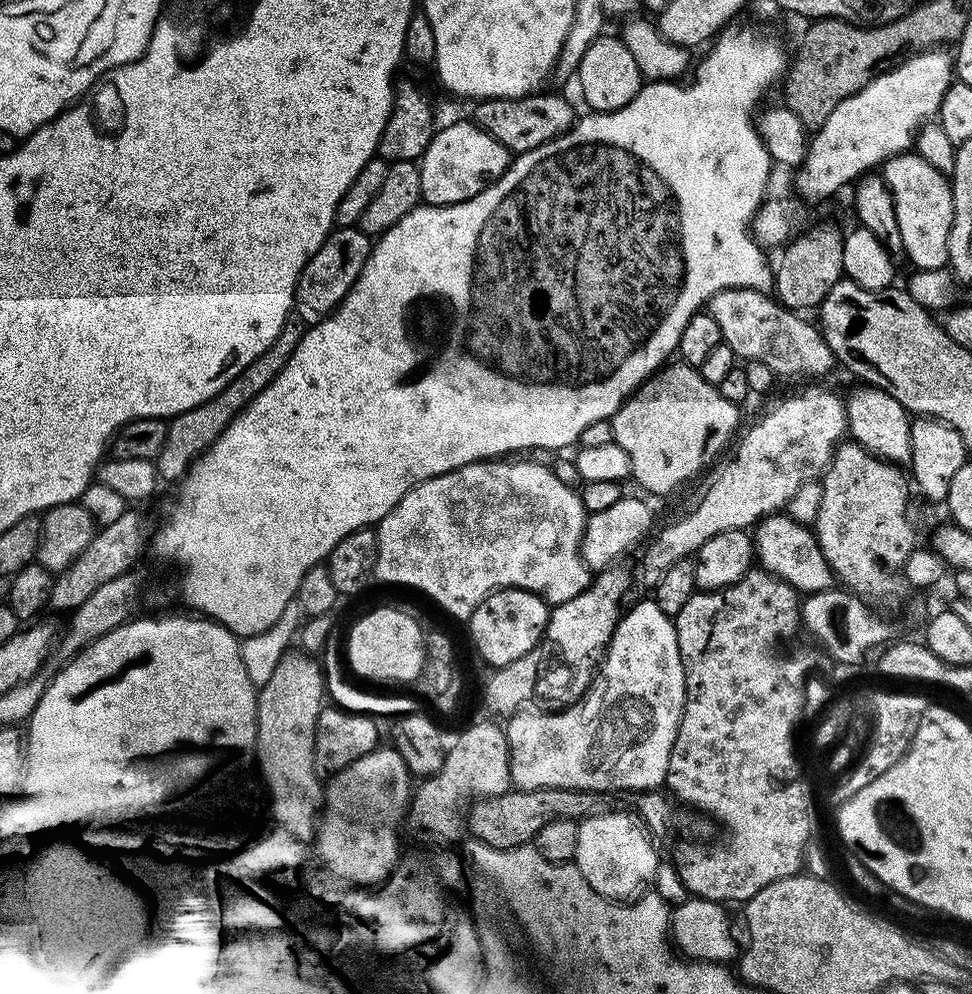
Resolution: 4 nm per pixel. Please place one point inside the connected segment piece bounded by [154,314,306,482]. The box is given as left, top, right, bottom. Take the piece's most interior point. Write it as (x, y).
(189, 433)

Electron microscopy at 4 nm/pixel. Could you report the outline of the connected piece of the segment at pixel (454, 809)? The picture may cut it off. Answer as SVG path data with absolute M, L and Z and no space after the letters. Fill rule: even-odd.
M488 720L468 727L449 745L446 762L434 776L425 777L413 791L406 814L406 826L418 840L431 838L438 844L456 841L466 826L466 814L458 809L471 800L488 799L511 791L512 762L507 731ZM469 796L472 796L469 798Z

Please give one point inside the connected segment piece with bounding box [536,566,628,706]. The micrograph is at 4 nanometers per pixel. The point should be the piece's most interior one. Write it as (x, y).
(581, 628)

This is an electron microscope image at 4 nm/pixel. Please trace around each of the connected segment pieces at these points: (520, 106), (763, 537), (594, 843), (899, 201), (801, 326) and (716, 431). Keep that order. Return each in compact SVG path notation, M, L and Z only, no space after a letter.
M541 90L530 96L481 100L470 113L471 119L482 130L498 138L509 152L529 152L571 130L578 119L578 111L564 96L555 96L549 90Z
M773 514L764 517L754 528L756 560L765 572L772 572L801 594L827 592L833 587L832 568L828 565L816 533L807 524L800 524L787 514Z
M605 810L588 820L579 821L578 854L574 863L595 892L607 900L628 902L651 885L648 883L660 868L660 856L648 837L649 829L635 815L612 811Z
M912 150L887 161L883 165L882 175L894 198L903 255L908 255L917 269L945 267L948 264L950 226L954 218L949 177Z
M727 288L712 296L706 305L706 311L712 315L714 322L718 322L723 343L728 344L741 361L757 360L780 376L824 376L831 368L837 367L836 355L832 353L830 346L826 346L819 327L813 321L811 324L810 321L803 320L800 317L803 315L797 314L793 309L784 307L767 291L759 288Z
M669 362L659 372L652 373L635 393L624 401L612 416L614 438L612 442L626 450L632 463L631 479L637 480L648 492L656 496L668 496L688 484L711 460L720 456L720 451L733 443L732 435L740 424L738 404L720 396L719 387L706 382L699 368L691 368L683 362Z

